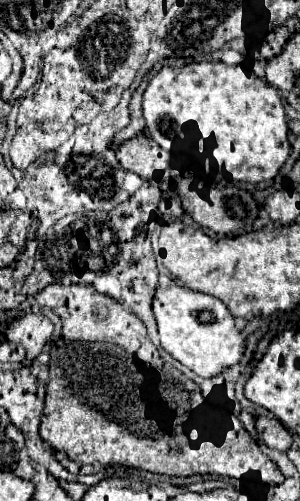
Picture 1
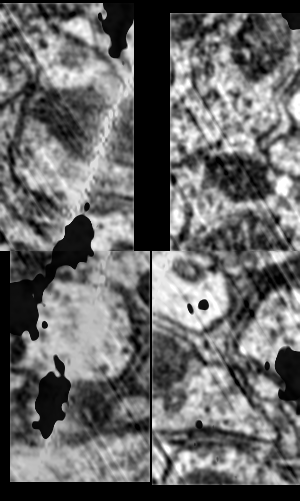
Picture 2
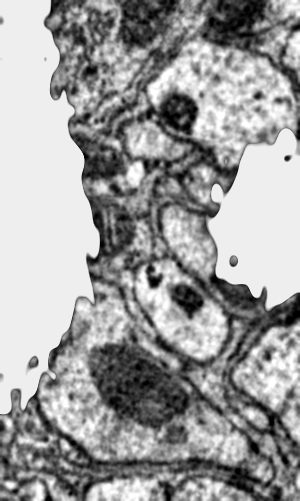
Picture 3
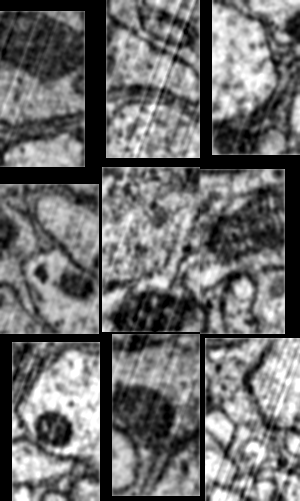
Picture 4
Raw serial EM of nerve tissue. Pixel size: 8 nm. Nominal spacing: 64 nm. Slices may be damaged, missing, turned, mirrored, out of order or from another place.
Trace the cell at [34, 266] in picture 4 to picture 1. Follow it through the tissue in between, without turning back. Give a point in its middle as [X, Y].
[196, 329]

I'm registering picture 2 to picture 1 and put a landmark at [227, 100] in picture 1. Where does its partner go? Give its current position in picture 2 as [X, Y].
[74, 319]

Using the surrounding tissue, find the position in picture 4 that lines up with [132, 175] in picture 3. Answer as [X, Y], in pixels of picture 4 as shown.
[21, 500]

